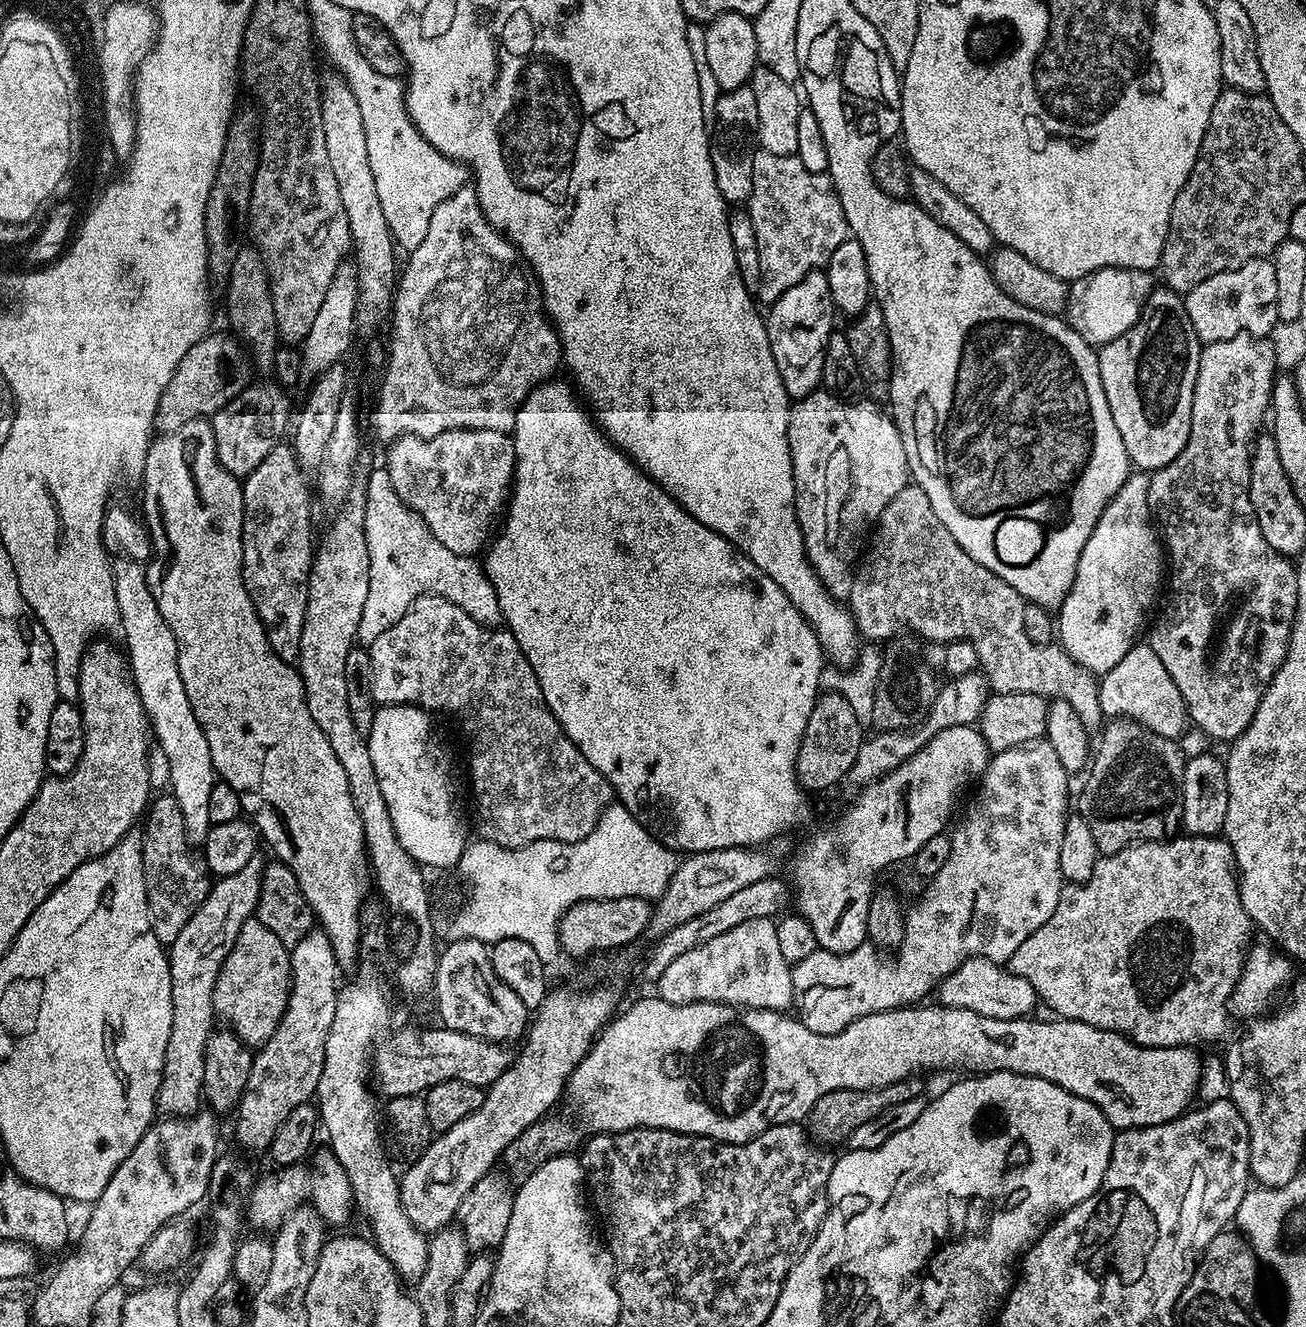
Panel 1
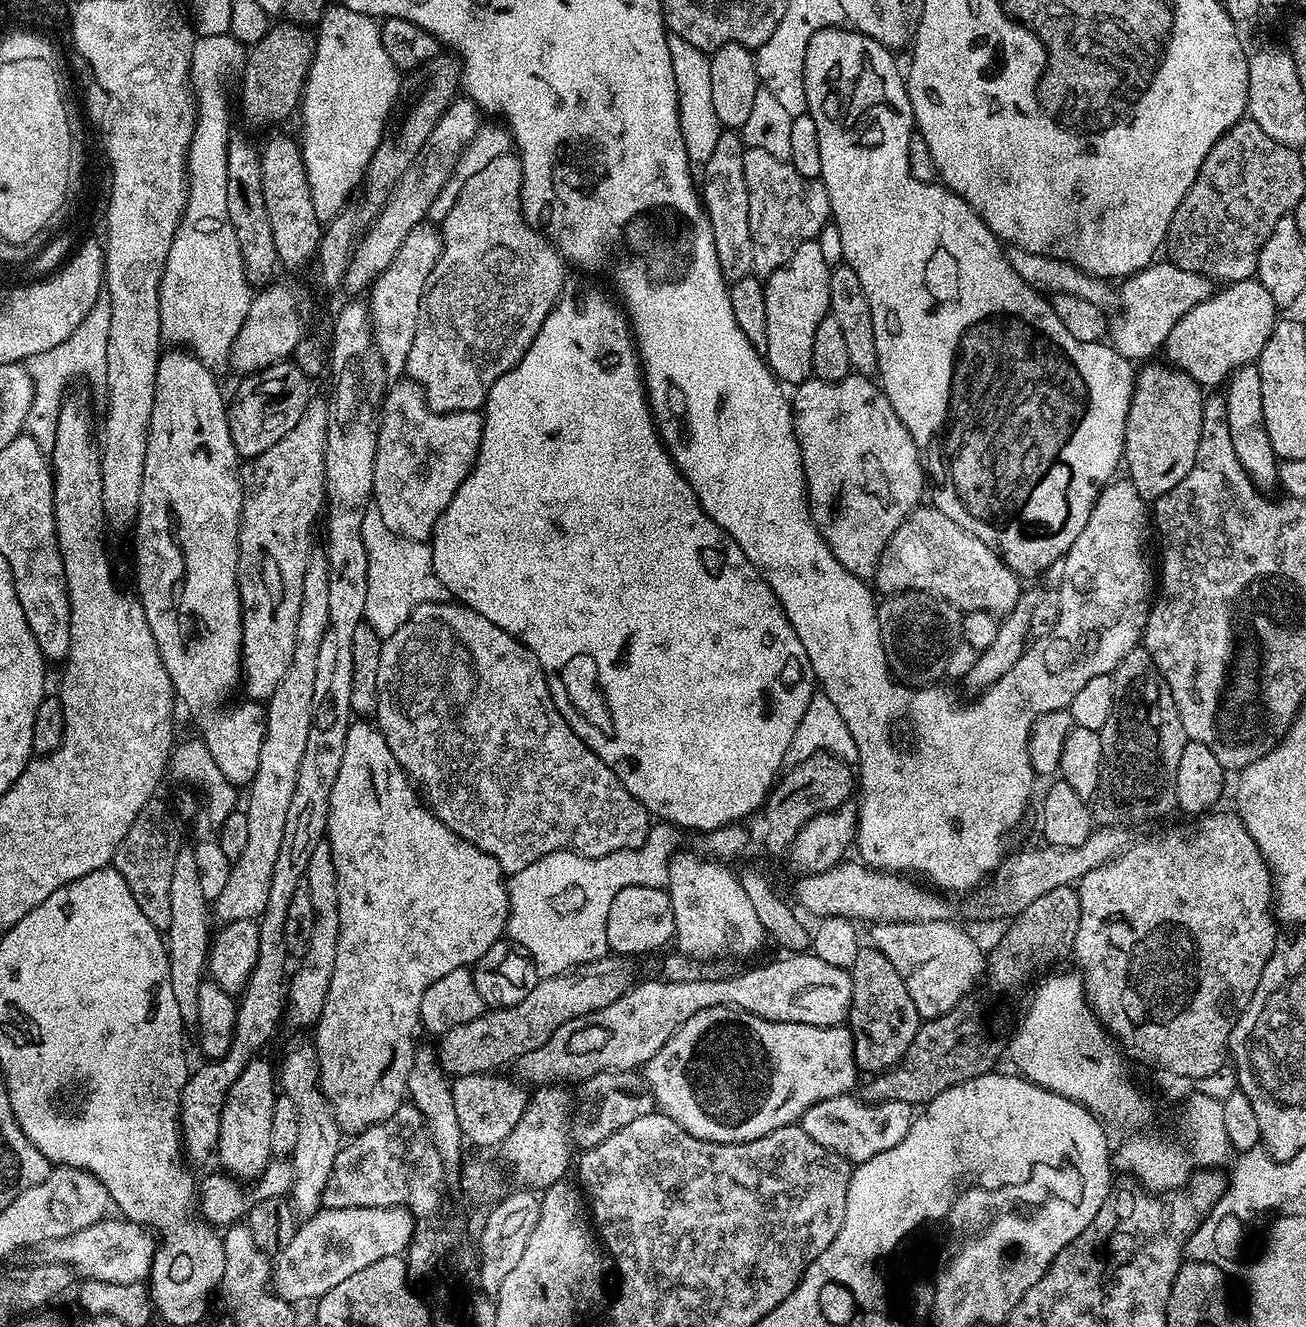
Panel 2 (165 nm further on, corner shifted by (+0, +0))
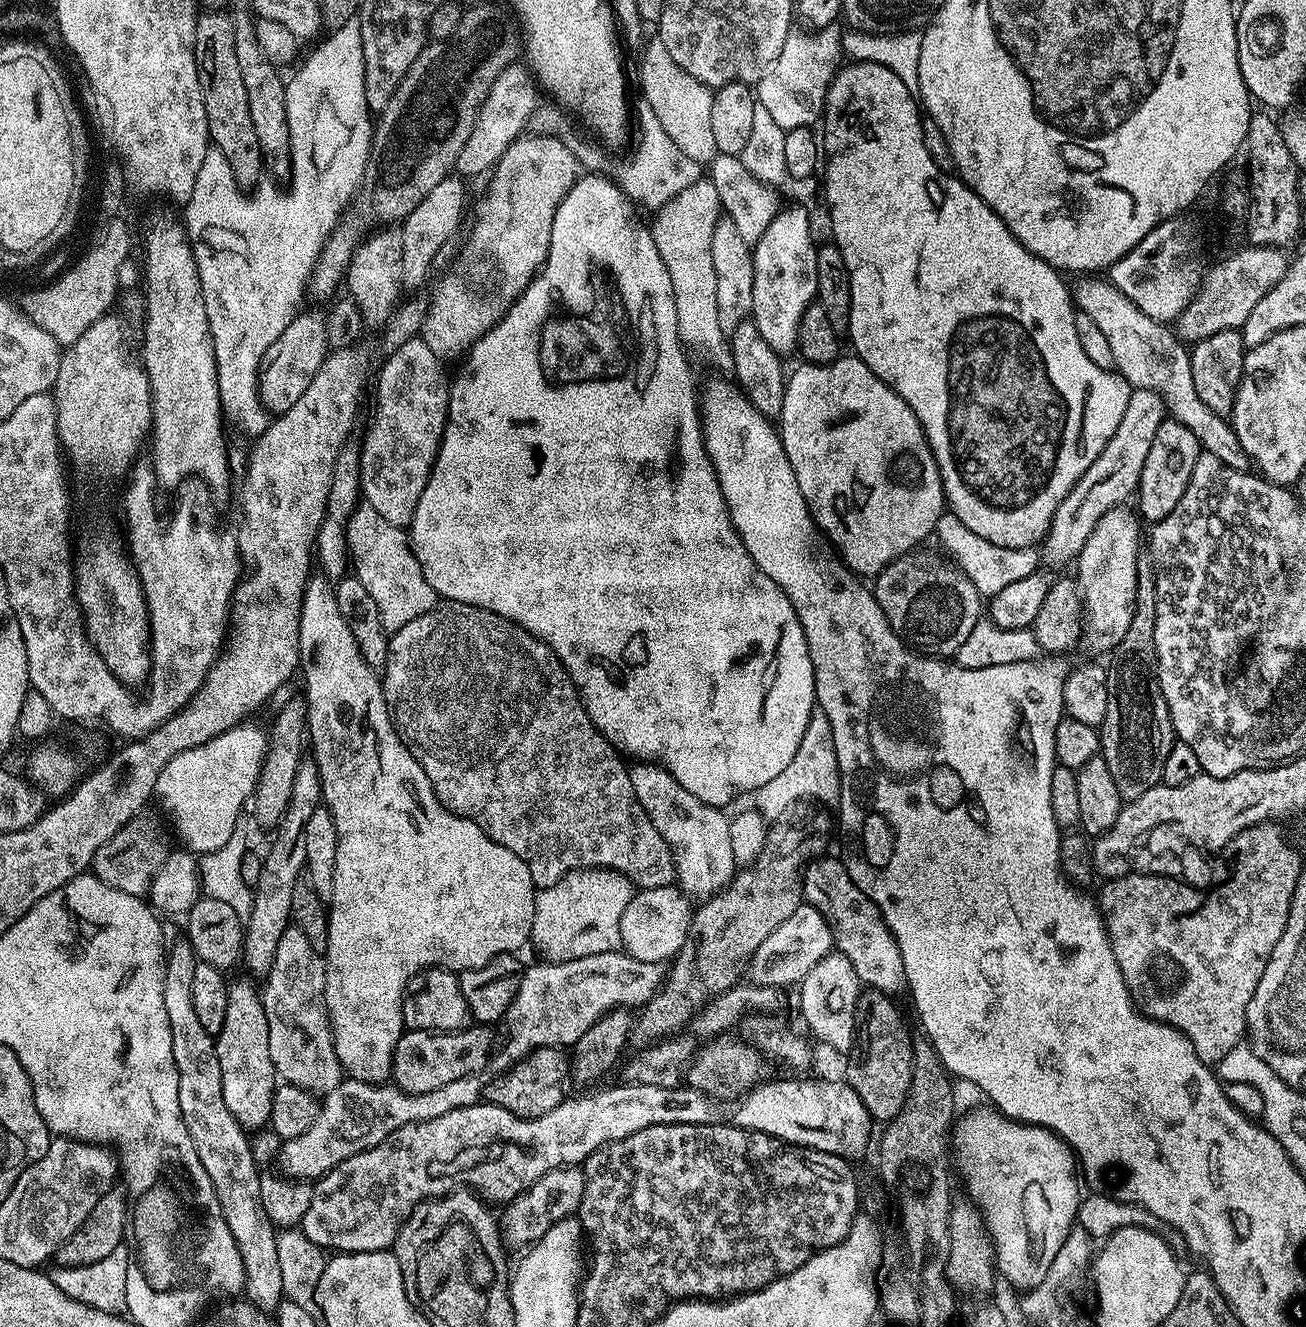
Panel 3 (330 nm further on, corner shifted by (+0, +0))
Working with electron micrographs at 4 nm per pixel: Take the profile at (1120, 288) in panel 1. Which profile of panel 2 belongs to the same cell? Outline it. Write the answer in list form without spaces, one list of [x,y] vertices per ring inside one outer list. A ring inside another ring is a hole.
[[[1153,262],[1147,268],[1133,272],[1118,288],[1120,313],[1111,317],[1106,336],[1112,348],[1130,361],[1140,362],[1151,352],[1159,353],[1168,342],[1170,330],[1181,320],[1195,304],[1202,302],[1214,291],[1213,281],[1182,270],[1171,262]]]

